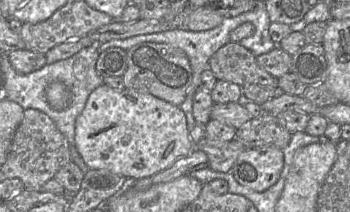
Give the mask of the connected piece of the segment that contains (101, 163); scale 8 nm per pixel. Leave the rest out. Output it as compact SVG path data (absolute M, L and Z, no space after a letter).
M105 84L90 93L83 111L76 119L75 146L90 169L107 170L133 181L165 170L193 151L187 119L179 106L149 93L128 88L116 90Z

